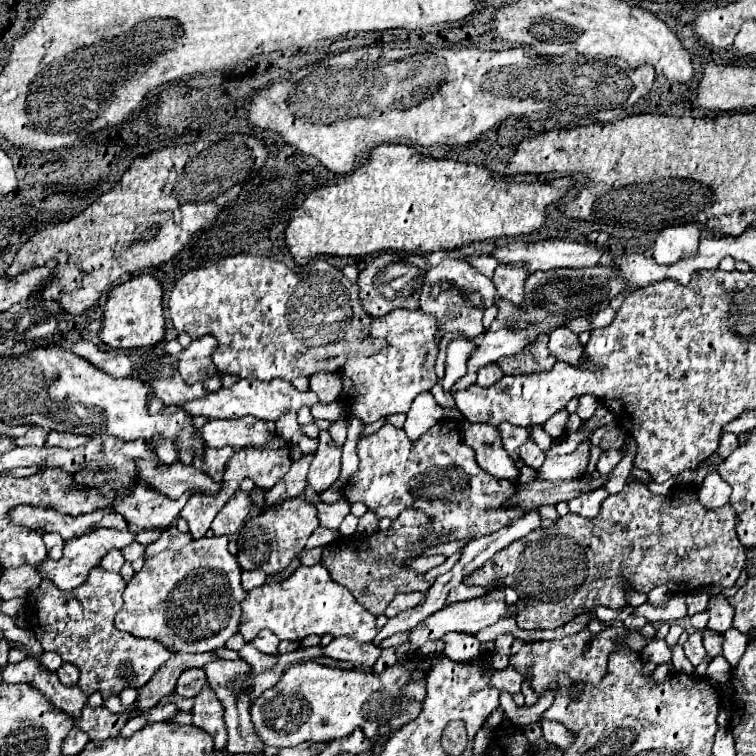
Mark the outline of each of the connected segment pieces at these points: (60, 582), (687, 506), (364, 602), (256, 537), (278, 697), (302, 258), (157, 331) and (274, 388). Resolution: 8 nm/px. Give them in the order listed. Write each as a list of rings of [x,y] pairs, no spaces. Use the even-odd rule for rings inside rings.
[[[97,528],[95,532],[91,534],[85,534],[85,536],[79,536],[79,538],[71,538],[65,542],[65,550],[63,550],[63,558],[61,560],[51,560],[51,558],[45,558],[41,564],[37,564],[35,568],[39,570],[39,574],[43,578],[49,578],[53,584],[57,584],[57,588],[63,588],[63,590],[69,590],[69,588],[77,588],[79,584],[85,582],[87,574],[91,568],[95,568],[101,558],[105,556],[105,552],[109,548],[125,548],[127,544],[131,544],[135,540],[135,534],[131,530],[127,532],[121,532],[121,530],[111,530],[111,528]]]
[[[635,482],[629,484],[621,494],[609,496],[603,502],[597,518],[585,520],[569,512],[551,528],[537,528],[525,538],[509,544],[491,560],[487,560],[479,570],[471,572],[463,582],[467,586],[483,586],[487,590],[499,586],[513,588],[519,594],[519,600],[525,602],[525,608],[515,614],[517,626],[521,630],[559,628],[571,622],[575,616],[591,612],[595,606],[607,606],[613,610],[627,608],[627,590],[623,588],[621,578],[625,578],[635,592],[645,594],[655,586],[669,582],[673,582],[673,592],[691,592],[713,582],[719,582],[723,588],[733,588],[745,566],[745,548],[739,544],[735,524],[737,518],[731,506],[721,510],[707,510],[691,488],[673,488],[667,496],[657,496],[651,494],[645,484]]]
[[[407,508],[397,516],[389,530],[377,530],[359,538],[347,536],[343,540],[335,540],[331,546],[323,548],[321,564],[329,570],[337,584],[345,586],[357,598],[363,608],[367,608],[373,616],[379,616],[399,592],[427,592],[431,588],[431,582],[415,576],[415,572],[407,566],[407,562],[419,558],[427,548],[439,546],[439,540],[435,544],[419,544],[419,536],[427,534],[427,524],[431,524],[431,520],[427,520],[423,512],[417,508]]]
[[[303,496],[285,500],[279,506],[259,512],[243,524],[243,528],[237,532],[237,560],[243,570],[263,570],[267,574],[277,574],[285,566],[289,566],[289,562],[305,548],[307,538],[315,532],[317,526],[317,508],[309,500],[305,500]]]
[[[311,660],[293,664],[281,676],[277,686],[269,688],[255,700],[255,704],[251,708],[251,718],[253,718],[255,730],[257,730],[259,738],[267,746],[273,746],[273,748],[295,746],[301,742],[327,742],[327,740],[343,738],[343,736],[351,734],[355,728],[363,730],[363,734],[367,734],[367,740],[373,740],[373,744],[375,744],[379,740],[379,728],[383,724],[387,724],[393,734],[403,724],[409,724],[411,720],[415,720],[415,716],[421,712],[421,702],[407,700],[401,694],[403,686],[411,680],[413,670],[415,670],[413,662],[409,662],[409,664],[397,662],[395,666],[387,668],[383,674],[375,674],[373,670],[365,670],[365,668],[357,668],[357,670],[327,668],[327,666],[319,666],[317,662],[311,662]]]
[[[379,144],[375,148],[371,148],[367,162],[363,162],[357,170],[353,170],[347,176],[339,176],[335,182],[323,186],[321,190],[313,190],[307,200],[291,212],[289,216],[289,224],[285,228],[285,246],[291,254],[291,258],[299,264],[299,266],[307,266],[313,258],[327,254],[327,256],[367,256],[367,254],[377,254],[377,252],[385,252],[385,250],[399,250],[399,252],[409,252],[409,254],[427,254],[427,252],[435,252],[441,248],[459,248],[465,246],[469,242],[481,242],[485,238],[497,238],[497,236],[525,236],[535,232],[543,222],[545,222],[545,212],[549,204],[555,204],[563,198],[565,190],[569,190],[573,186],[571,178],[541,178],[535,174],[517,174],[517,176],[493,176],[491,170],[483,168],[483,166],[475,166],[475,164],[465,164],[465,162],[455,162],[455,160],[437,160],[431,156],[423,156],[419,152],[411,154],[411,146],[397,146],[397,144]]]
[[[137,276],[129,282],[115,286],[109,292],[109,298],[103,308],[103,326],[101,340],[103,344],[121,350],[121,348],[139,348],[139,346],[155,346],[163,340],[165,320],[163,320],[163,290],[161,284],[153,276]]]
[[[239,378],[233,386],[229,388],[219,388],[217,392],[209,392],[205,398],[181,404],[181,408],[191,414],[191,416],[207,416],[207,418],[219,418],[219,420],[237,420],[243,416],[255,416],[259,420],[277,420],[283,412],[293,410],[297,412],[303,406],[313,406],[317,404],[319,398],[315,392],[299,392],[291,382],[285,380],[271,380],[271,382],[261,382],[255,378]]]

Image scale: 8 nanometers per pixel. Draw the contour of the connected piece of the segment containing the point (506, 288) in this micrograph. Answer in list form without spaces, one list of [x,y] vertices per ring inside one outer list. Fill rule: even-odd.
[[[499,264],[493,274],[497,294],[509,302],[521,304],[527,276],[529,272],[523,268],[523,264]]]

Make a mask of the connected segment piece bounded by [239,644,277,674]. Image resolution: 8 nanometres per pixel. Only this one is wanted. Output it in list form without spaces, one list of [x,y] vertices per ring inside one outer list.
[[[245,644],[241,650],[239,650],[239,656],[241,660],[245,660],[253,674],[261,674],[265,670],[271,670],[275,664],[277,664],[277,656],[267,656],[267,654],[261,654],[259,650],[251,648],[251,644]]]

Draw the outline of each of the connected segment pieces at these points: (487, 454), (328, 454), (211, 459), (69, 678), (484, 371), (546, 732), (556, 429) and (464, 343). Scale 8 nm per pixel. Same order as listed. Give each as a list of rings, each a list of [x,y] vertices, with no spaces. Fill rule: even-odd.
[[[459,420],[459,430],[461,436],[465,436],[465,444],[475,450],[475,460],[479,468],[483,468],[495,478],[513,480],[517,476],[519,470],[515,468],[513,458],[505,452],[495,426]]]
[[[321,430],[319,446],[311,462],[307,482],[313,486],[317,494],[321,494],[323,490],[335,484],[339,474],[341,474],[341,448],[331,440],[327,430]]]
[[[207,448],[207,452],[203,452],[203,460],[193,460],[193,466],[201,472],[205,472],[207,476],[211,476],[215,482],[221,482],[223,472],[225,472],[225,462],[229,460],[233,448],[221,448],[221,450],[213,450]]]
[[[63,664],[57,670],[57,676],[65,686],[75,686],[79,682],[79,668],[75,668],[73,664]]]
[[[487,364],[479,370],[479,376],[477,376],[477,386],[493,386],[497,380],[503,378],[503,370],[497,366],[497,364]]]
[[[541,720],[539,724],[541,724],[541,732],[543,732],[543,738],[547,740],[547,744],[555,744],[561,750],[565,750],[573,744],[573,734],[563,724],[549,722],[549,720]]]
[[[559,410],[555,416],[551,416],[551,420],[547,420],[541,428],[545,432],[549,432],[551,438],[559,439],[566,433],[566,424],[569,422],[569,412],[567,410]]]
[[[453,340],[449,344],[445,378],[441,380],[441,386],[445,388],[445,392],[451,392],[451,386],[465,374],[465,362],[473,350],[475,350],[475,342],[471,340]]]

